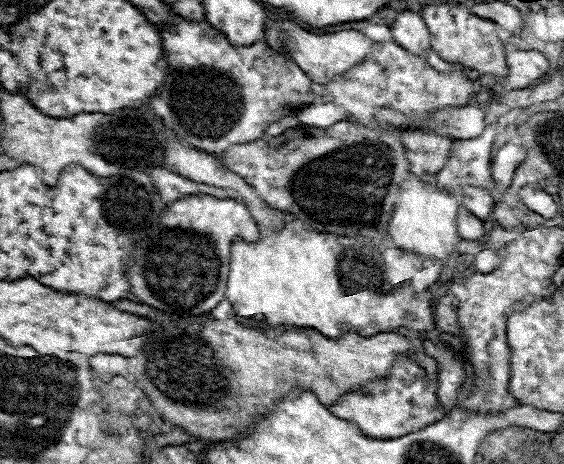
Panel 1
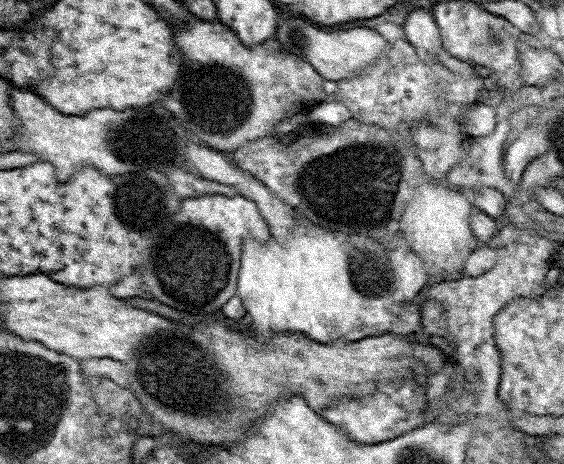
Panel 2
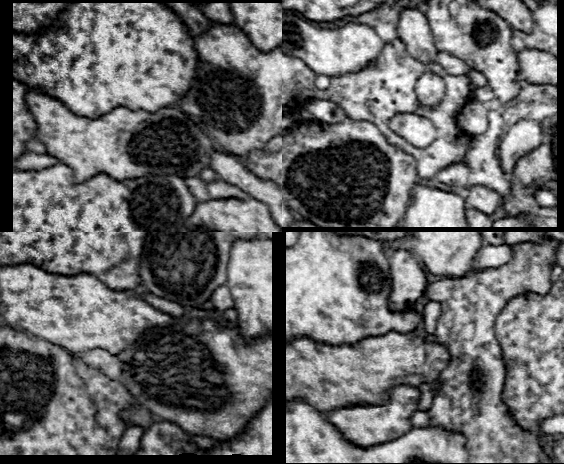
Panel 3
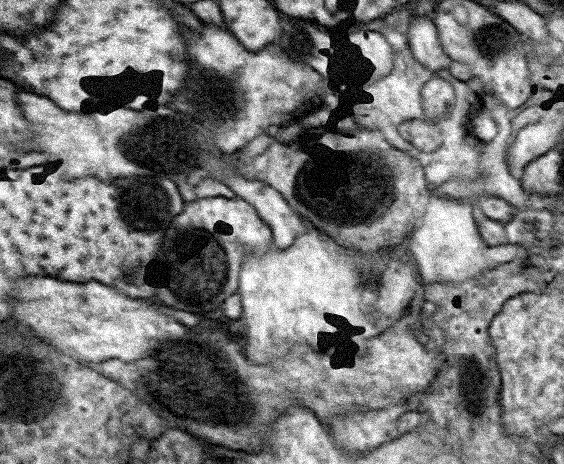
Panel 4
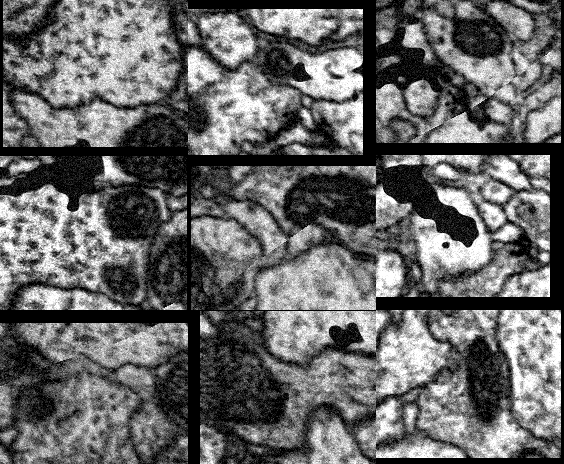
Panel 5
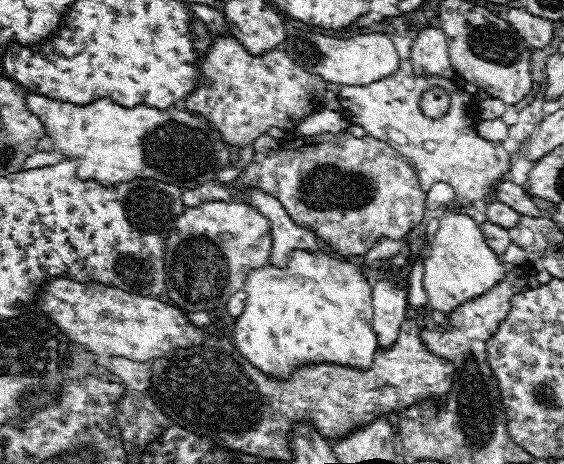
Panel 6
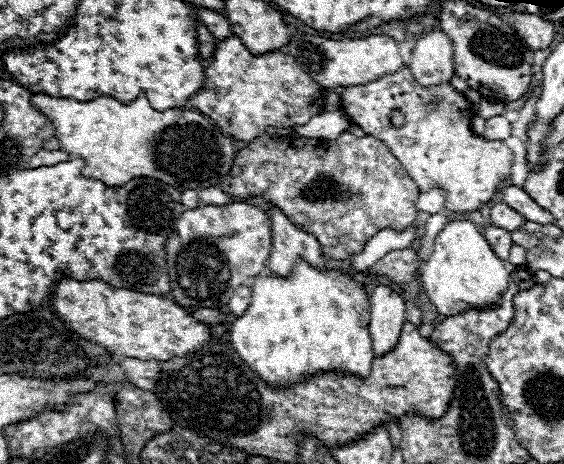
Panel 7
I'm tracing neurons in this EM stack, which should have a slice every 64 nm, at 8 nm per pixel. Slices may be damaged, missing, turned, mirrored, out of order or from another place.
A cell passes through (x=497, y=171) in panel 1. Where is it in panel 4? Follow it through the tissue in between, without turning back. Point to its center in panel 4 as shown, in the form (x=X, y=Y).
(x=533, y=141)

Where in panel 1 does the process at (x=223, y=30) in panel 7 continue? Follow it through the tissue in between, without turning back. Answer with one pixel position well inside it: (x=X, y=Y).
(x=190, y=8)

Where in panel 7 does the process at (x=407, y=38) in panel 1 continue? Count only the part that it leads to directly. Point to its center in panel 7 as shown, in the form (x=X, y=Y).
(x=433, y=61)

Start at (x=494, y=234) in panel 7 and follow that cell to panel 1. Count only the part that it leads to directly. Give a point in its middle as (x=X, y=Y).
(x=469, y=227)

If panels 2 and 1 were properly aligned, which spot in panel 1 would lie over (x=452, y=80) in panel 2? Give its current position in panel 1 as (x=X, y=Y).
(x=441, y=83)

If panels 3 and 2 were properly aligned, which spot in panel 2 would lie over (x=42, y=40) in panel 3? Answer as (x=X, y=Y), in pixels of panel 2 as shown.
(x=29, y=38)

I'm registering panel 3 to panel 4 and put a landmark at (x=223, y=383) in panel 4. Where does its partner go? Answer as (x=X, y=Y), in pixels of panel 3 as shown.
(x=212, y=374)

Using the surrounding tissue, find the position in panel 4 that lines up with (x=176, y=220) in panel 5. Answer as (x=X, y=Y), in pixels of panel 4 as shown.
(x=190, y=213)

